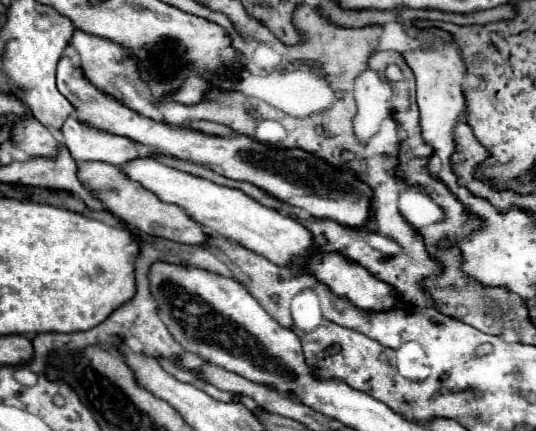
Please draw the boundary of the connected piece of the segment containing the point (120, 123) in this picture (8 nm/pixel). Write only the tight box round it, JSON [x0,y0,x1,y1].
[57,49,373,229]

